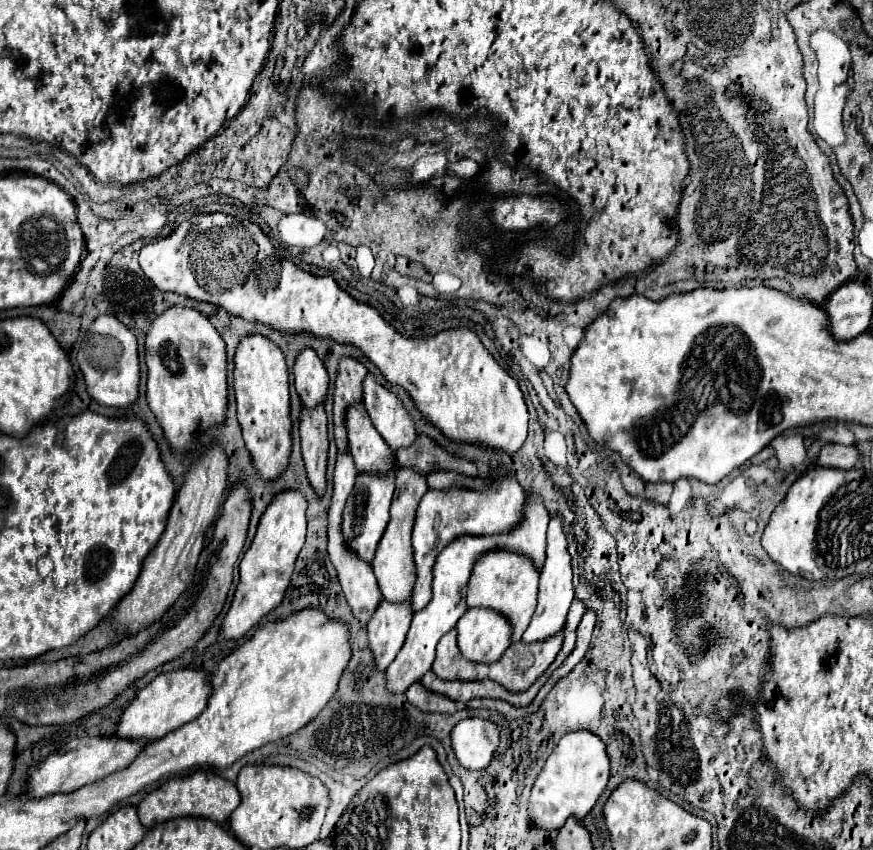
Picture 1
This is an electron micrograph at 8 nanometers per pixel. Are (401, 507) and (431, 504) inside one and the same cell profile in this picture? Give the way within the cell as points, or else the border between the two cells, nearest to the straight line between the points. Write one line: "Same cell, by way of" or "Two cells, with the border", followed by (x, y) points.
Two cells, with the border (413, 586), (415, 583), (415, 567), (413, 550), (411, 550), (411, 528), (413, 528), (416, 509), (429, 488)

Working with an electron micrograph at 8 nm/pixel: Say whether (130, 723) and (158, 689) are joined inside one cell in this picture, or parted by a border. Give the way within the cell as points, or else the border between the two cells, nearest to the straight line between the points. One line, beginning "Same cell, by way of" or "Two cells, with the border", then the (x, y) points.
Same cell, by way of (148, 707)

